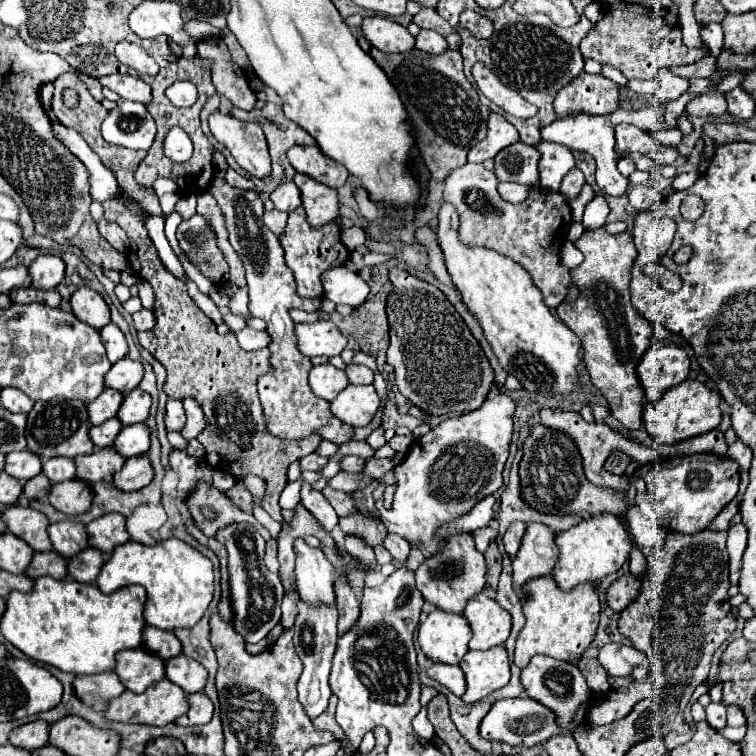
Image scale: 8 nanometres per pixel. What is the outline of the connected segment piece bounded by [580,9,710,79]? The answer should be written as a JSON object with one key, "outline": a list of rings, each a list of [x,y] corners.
{"outline":[[[610,9],[594,25],[594,29],[580,41],[580,51],[584,57],[592,57],[598,63],[608,63],[620,69],[628,79],[648,79],[650,65],[656,69],[670,65],[688,65],[704,59],[710,49],[702,47],[686,47],[682,43],[682,31],[678,25],[668,25],[664,17],[648,17],[638,15],[630,9]]]}

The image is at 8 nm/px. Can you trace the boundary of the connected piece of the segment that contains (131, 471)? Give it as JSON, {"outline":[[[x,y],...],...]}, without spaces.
{"outline":[[[138,455],[126,459],[124,467],[114,475],[114,485],[122,487],[122,491],[142,489],[146,483],[154,479],[154,469],[148,455]]]}

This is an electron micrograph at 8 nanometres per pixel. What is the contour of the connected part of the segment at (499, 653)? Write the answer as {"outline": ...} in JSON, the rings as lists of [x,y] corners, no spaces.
{"outline":[[[502,645],[486,651],[468,651],[462,657],[460,667],[468,683],[468,689],[462,695],[466,703],[476,703],[510,681],[508,653]]]}

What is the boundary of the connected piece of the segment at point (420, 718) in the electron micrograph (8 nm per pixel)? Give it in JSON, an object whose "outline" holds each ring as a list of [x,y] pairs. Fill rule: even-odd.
{"outline":[[[422,707],[420,709],[420,713],[416,715],[416,719],[412,721],[412,727],[414,727],[414,731],[420,735],[420,737],[424,737],[426,741],[430,741],[436,733],[434,733],[434,727],[430,725],[430,721],[428,721],[428,715],[426,715],[426,707]]]}

